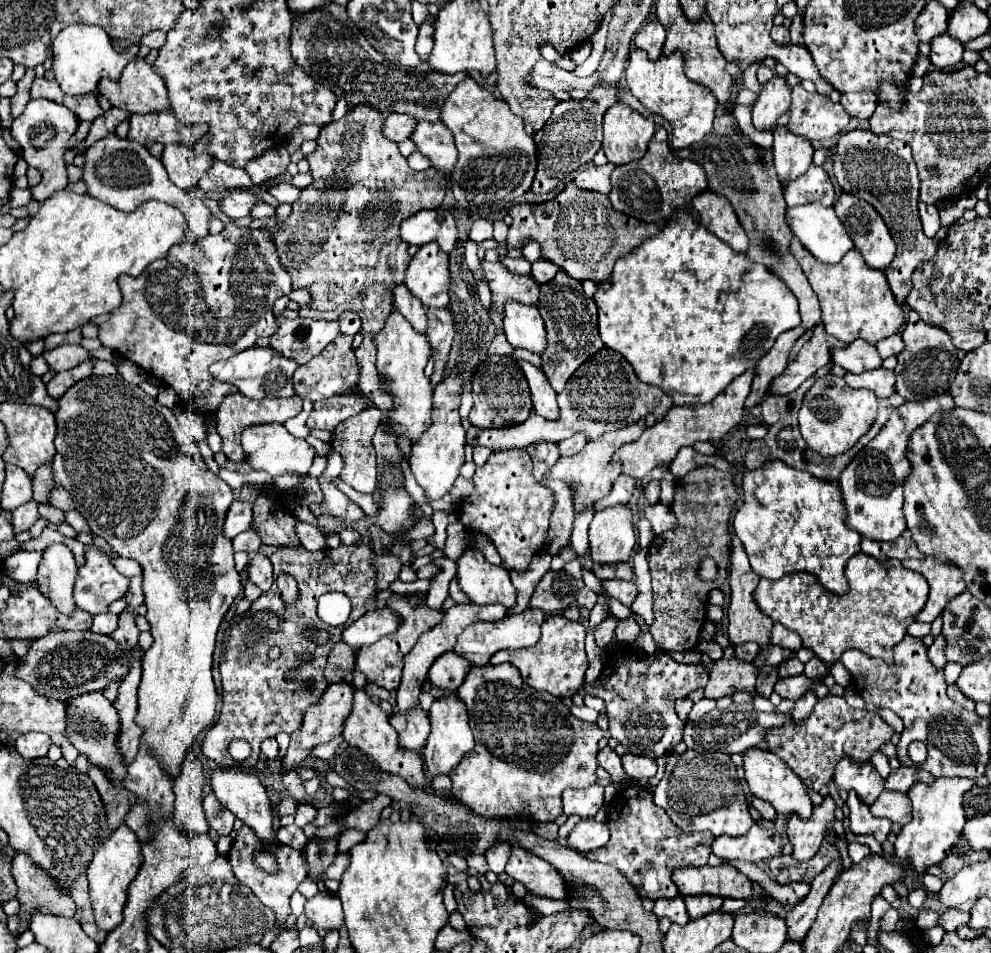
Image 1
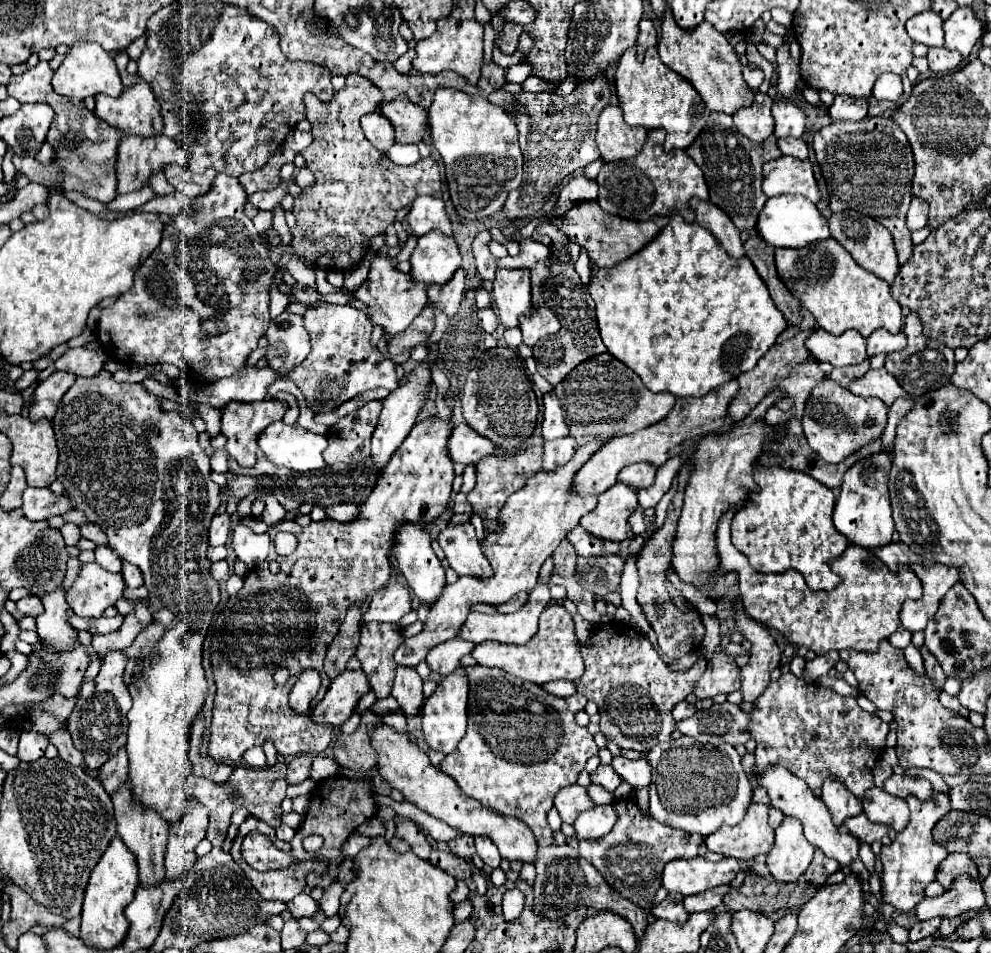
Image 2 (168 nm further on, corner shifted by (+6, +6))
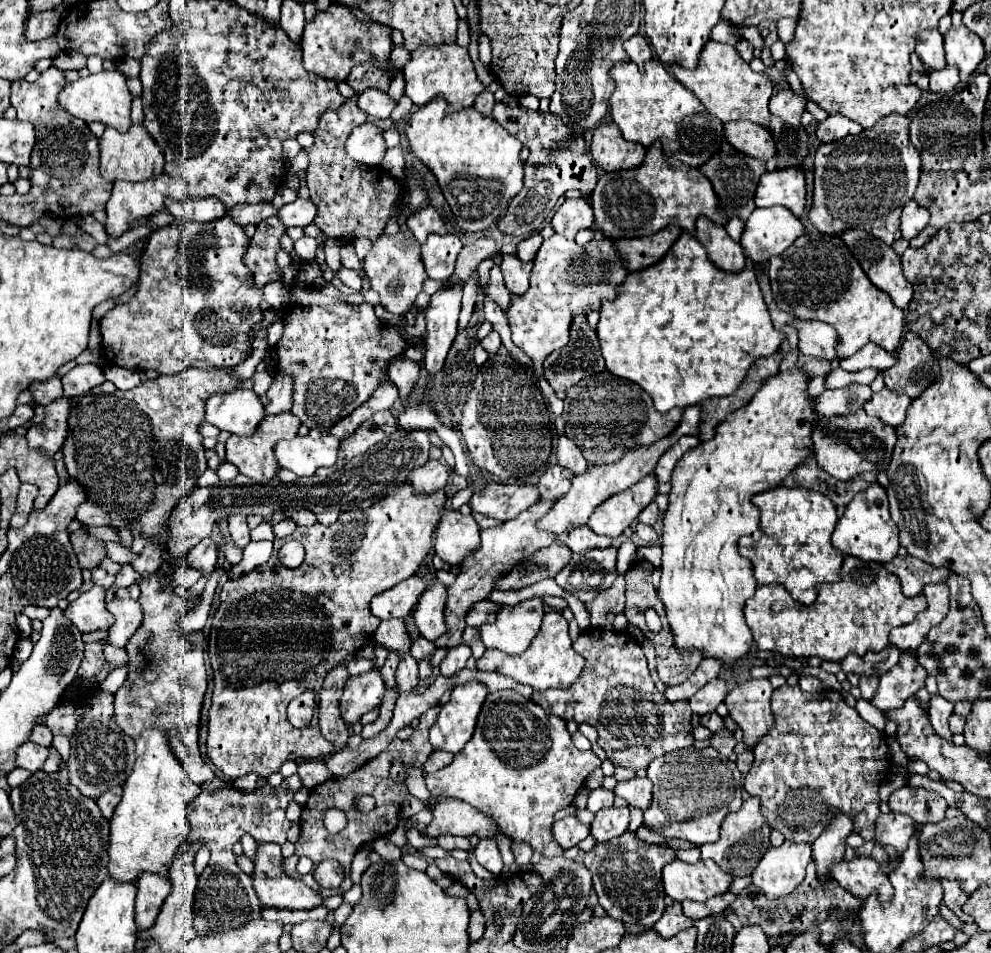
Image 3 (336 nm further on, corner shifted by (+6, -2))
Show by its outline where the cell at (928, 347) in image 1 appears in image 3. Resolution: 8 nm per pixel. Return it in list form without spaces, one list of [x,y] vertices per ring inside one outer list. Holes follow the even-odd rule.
[[[907,331],[899,349],[897,365],[885,369],[883,373],[885,385],[889,389],[917,399],[917,395],[921,395],[929,385],[937,381],[937,377],[941,375],[941,367],[923,339],[913,331]]]

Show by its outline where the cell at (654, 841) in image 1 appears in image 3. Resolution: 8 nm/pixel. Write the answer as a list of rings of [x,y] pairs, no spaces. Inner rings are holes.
[[[627,831],[617,837],[617,847],[593,847],[583,855],[583,865],[593,873],[593,889],[599,897],[599,905],[609,917],[623,923],[641,923],[651,929],[661,919],[663,903],[663,881],[661,871],[667,863],[675,861],[675,849],[667,845],[651,845],[637,839],[635,833]]]

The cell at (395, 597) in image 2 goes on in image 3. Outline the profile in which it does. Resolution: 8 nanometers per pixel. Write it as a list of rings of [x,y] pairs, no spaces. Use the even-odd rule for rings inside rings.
[[[409,577],[399,585],[375,595],[371,599],[371,613],[385,621],[385,619],[407,619],[417,605],[421,591],[425,591],[429,583],[421,577]]]

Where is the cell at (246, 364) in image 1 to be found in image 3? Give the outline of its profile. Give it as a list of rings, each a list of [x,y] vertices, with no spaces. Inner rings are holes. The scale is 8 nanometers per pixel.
[[[251,389],[215,393],[205,401],[205,421],[235,435],[251,435],[263,417],[265,409]]]

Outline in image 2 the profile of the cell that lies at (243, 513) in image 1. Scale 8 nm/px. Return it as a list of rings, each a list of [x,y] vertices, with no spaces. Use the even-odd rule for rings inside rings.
[[[227,513],[215,515],[211,525],[209,525],[209,545],[211,547],[225,545],[229,531],[231,531],[231,517]]]

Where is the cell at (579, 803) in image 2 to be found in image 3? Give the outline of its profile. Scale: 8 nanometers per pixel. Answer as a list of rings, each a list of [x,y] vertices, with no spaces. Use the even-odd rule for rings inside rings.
[[[567,815],[561,821],[553,823],[553,837],[563,849],[575,847],[579,841],[583,841],[589,835],[589,825],[581,823],[575,815]]]

